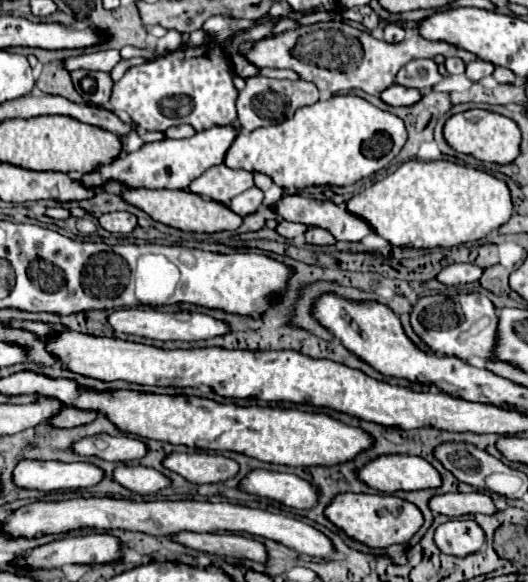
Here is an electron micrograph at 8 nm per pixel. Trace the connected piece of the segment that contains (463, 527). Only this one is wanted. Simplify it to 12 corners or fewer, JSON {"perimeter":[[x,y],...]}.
{"perimeter":[[456,518],[436,528],[440,552],[476,554],[486,534],[474,520]]}

